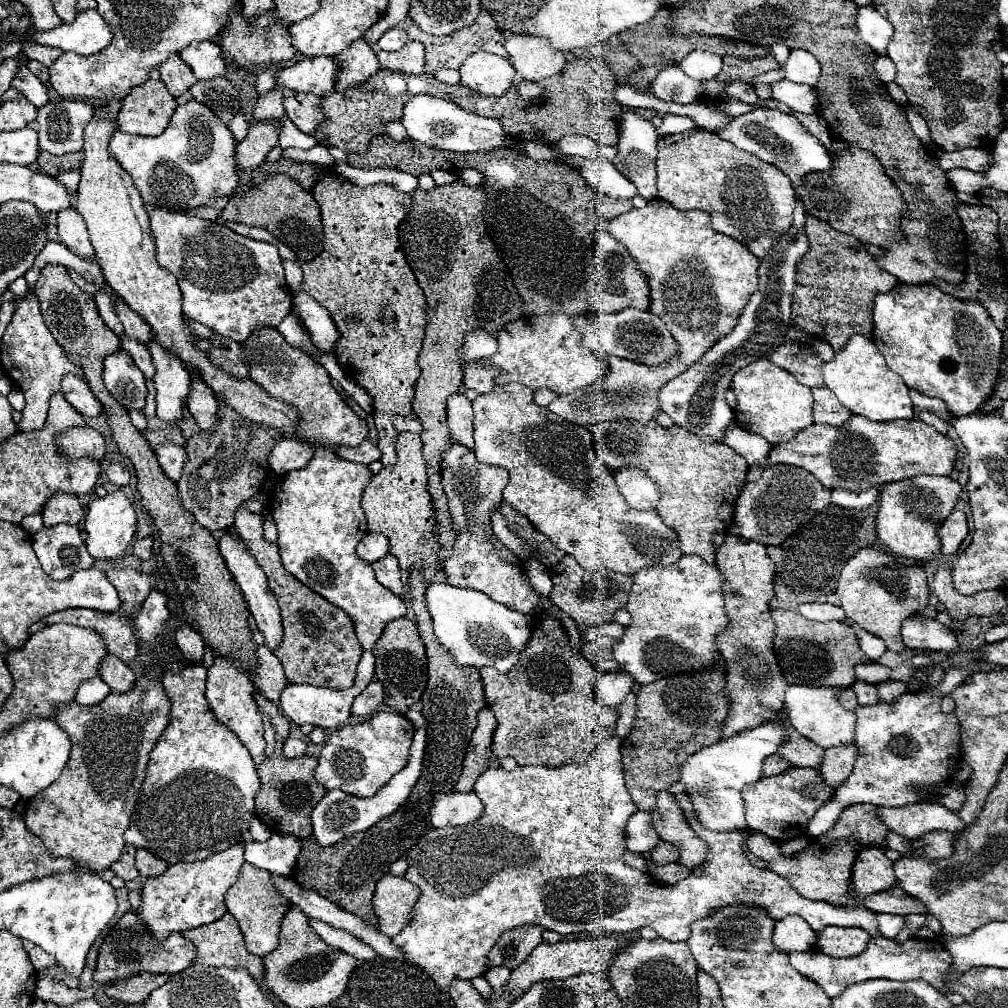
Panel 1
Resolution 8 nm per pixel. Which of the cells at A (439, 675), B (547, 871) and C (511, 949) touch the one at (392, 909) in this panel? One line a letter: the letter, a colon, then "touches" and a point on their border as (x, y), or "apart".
A: touches (372, 899)
B: touches (414, 905)
C: apart

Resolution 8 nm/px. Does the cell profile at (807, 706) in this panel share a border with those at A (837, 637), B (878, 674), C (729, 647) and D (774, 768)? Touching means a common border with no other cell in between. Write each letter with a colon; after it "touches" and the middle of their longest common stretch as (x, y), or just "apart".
A: touches (814, 686)
B: apart
C: touches (783, 698)
D: apart

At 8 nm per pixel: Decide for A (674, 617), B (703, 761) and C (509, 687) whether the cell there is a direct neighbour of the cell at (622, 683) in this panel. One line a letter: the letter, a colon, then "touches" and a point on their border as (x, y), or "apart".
A: touches (629, 674)
B: apart
C: touches (596, 699)

